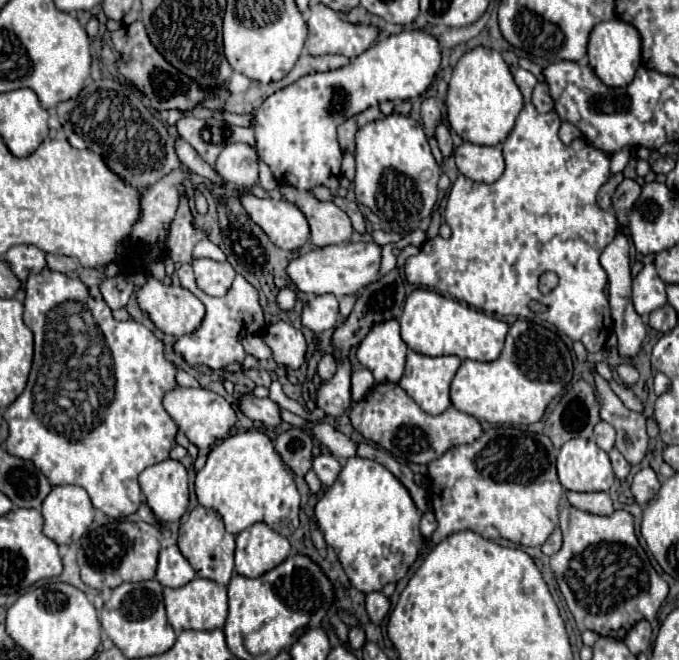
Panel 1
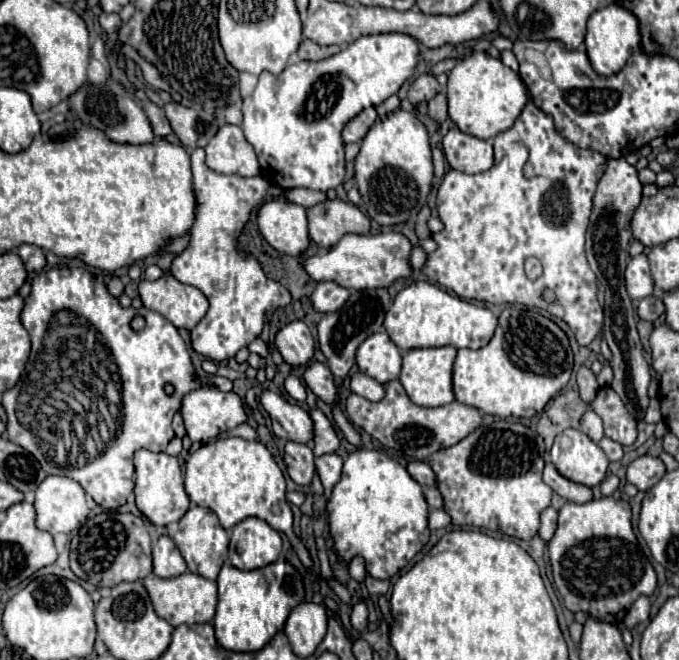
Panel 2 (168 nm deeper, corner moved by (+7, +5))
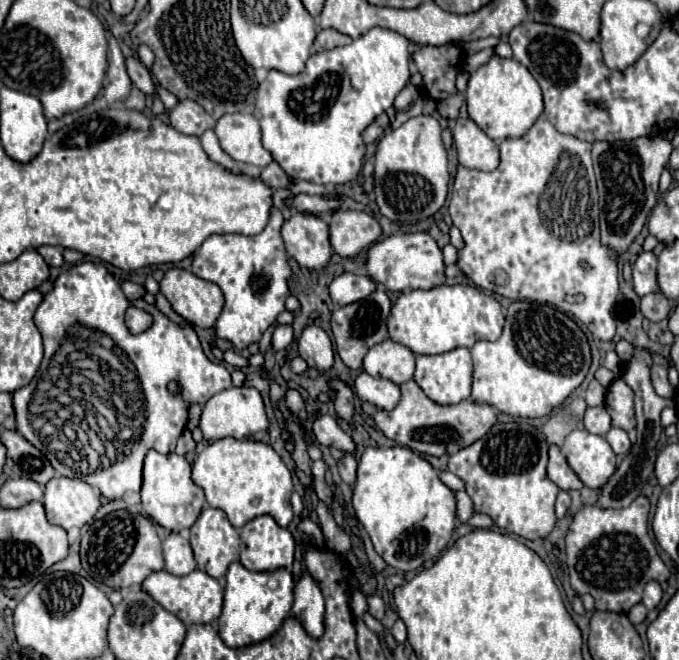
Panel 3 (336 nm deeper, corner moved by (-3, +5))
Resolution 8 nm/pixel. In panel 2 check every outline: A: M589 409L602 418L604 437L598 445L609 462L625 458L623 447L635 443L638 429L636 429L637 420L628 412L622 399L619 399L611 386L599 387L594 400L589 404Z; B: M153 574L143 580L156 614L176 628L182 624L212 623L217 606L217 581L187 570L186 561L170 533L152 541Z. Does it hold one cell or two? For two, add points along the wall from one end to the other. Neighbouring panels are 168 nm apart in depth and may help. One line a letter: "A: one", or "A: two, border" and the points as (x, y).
A: two, border (604, 436), (619, 442), (623, 446)
B: two, border (187, 570), (171, 578), (163, 578), (153, 574)

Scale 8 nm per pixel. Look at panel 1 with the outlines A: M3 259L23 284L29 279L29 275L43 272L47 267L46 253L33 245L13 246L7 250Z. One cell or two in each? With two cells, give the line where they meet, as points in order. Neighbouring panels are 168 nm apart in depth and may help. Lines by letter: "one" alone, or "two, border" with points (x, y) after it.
A: one

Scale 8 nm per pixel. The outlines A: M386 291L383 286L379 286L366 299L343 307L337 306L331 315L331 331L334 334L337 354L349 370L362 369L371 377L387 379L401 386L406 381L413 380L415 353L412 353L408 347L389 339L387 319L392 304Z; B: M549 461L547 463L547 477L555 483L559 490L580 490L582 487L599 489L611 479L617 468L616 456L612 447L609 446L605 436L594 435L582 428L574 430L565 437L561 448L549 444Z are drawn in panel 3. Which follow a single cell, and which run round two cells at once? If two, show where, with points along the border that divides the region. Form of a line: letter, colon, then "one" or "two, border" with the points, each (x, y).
A: two, border (388, 338), (374, 344), (365, 353), (362, 359), (362, 368)
B: two, border (561, 448), (567, 464), (585, 486)

